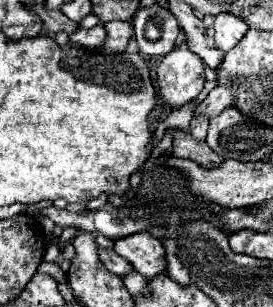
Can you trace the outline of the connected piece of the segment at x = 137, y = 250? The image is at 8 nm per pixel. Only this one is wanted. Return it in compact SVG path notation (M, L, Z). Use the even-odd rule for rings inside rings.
M136 232L124 240L114 240L114 250L144 278L154 278L166 270L164 246L148 232Z

